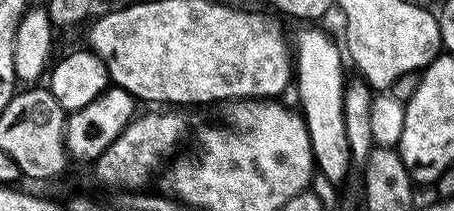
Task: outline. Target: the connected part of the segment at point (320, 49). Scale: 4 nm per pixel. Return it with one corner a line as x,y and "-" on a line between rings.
305,26
295,40
295,88
297,84
297,96
301,99
299,111
305,118
305,125
311,138
313,147
313,162
316,171
322,176
329,178
330,182
336,186
343,185
345,179
349,176
351,169
351,157
349,147
347,146
347,130
341,125
341,111
343,110
343,94
345,93
345,82
347,73
341,69
341,60
343,64
343,52
337,44
325,32
320,32
320,27

